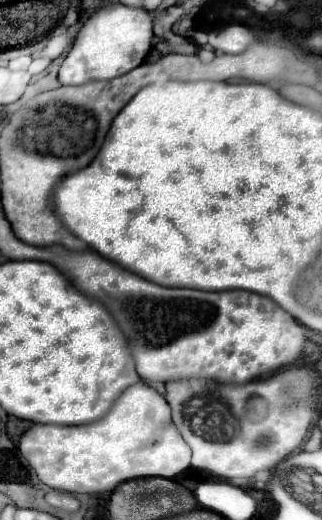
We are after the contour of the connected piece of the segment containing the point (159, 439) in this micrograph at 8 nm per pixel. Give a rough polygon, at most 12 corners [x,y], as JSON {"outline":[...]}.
{"outline":[[142,382],[102,420],[34,424],[18,448],[46,486],[176,478],[190,446]]}

